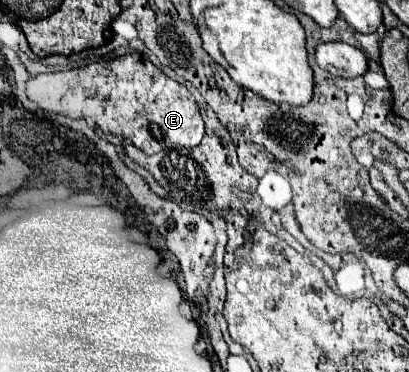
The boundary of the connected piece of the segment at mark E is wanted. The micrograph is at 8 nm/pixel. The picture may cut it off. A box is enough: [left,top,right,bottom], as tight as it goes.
[27,53,205,155]

